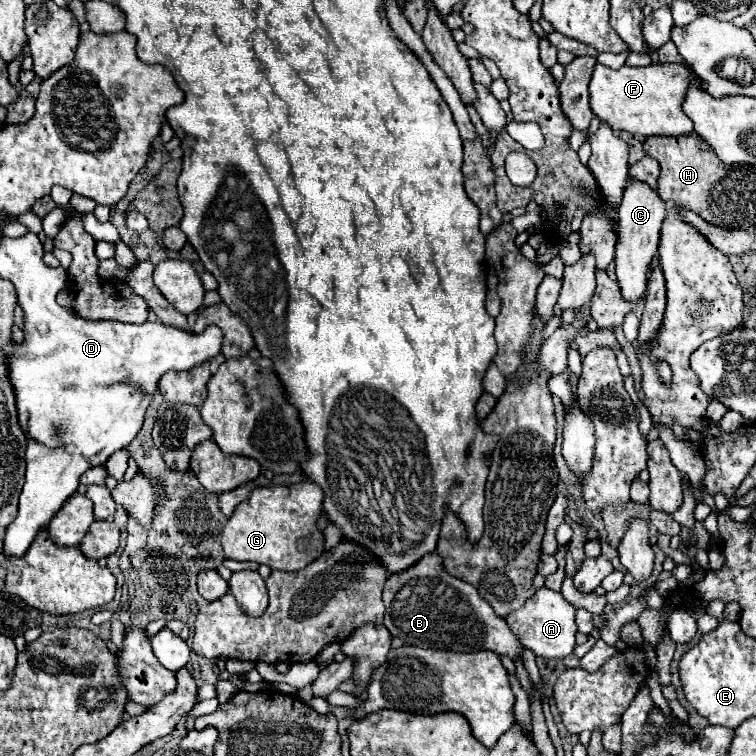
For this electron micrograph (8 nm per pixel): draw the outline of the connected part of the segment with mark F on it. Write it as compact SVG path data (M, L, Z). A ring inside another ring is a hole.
M596 64L592 84L590 84L590 94L592 94L592 112L606 124L610 124L614 130L626 130L630 134L640 134L640 136L690 136L694 134L694 124L692 120L684 114L682 104L688 94L688 84L696 84L702 88L702 80L684 64L650 64L644 68L632 68L632 66L622 66L620 70L612 70L604 64Z

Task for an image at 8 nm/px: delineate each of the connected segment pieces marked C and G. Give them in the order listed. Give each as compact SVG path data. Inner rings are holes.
M628 180L618 208L620 218L620 236L616 246L616 276L626 300L636 300L644 294L648 282L648 260L656 254L660 242L660 226L666 216L666 202L656 190L640 180Z
M308 480L292 486L256 488L252 496L234 510L234 514L230 516L228 524L222 530L222 546L226 558L266 564L272 570L282 570L282 572L298 572L306 568L324 554L324 532L318 528L318 518L322 516L322 500L324 500L322 488L316 482L308 482Z

